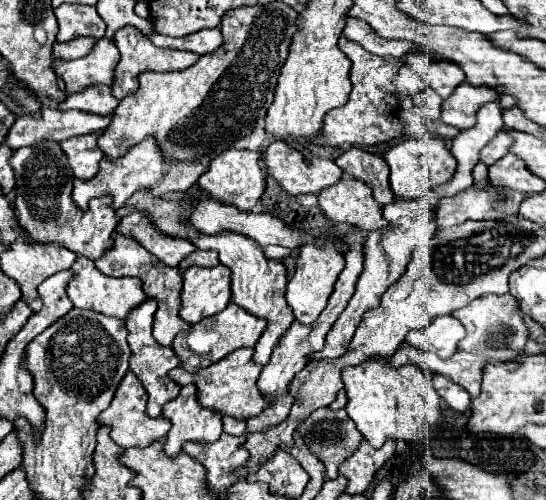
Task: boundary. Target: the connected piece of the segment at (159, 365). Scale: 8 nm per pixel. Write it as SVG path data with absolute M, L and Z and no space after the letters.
M146 299L144 303L140 303L138 307L134 307L128 313L126 329L128 329L128 345L132 349L130 371L140 379L140 383L144 385L144 389L148 393L148 415L150 417L160 417L162 415L162 405L176 399L176 395L180 393L180 385L174 383L172 379L168 379L168 371L180 365L180 357L174 353L172 347L164 347L152 337L154 313L156 313L156 301Z

